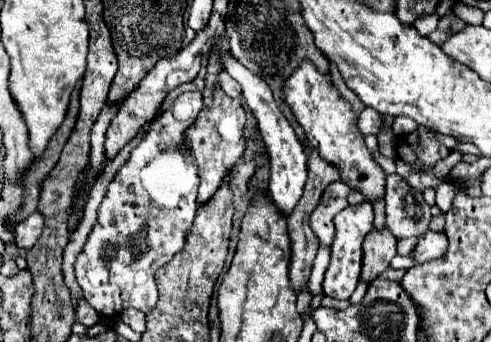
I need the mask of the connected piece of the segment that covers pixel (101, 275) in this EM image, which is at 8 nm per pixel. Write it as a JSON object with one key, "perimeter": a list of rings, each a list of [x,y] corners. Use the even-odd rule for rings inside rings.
{"perimeter":[[[182,93],[178,95],[162,113],[156,117],[142,137],[142,141],[130,151],[128,161],[118,169],[110,181],[106,195],[98,207],[98,219],[88,235],[88,241],[82,253],[76,257],[76,279],[84,291],[88,305],[96,309],[102,317],[116,317],[124,309],[138,309],[148,313],[156,301],[158,291],[154,283],[154,271],[166,265],[186,243],[186,231],[190,229],[198,203],[198,169],[192,159],[190,149],[184,145],[184,133],[194,123],[196,115],[202,109],[202,93]]]}

